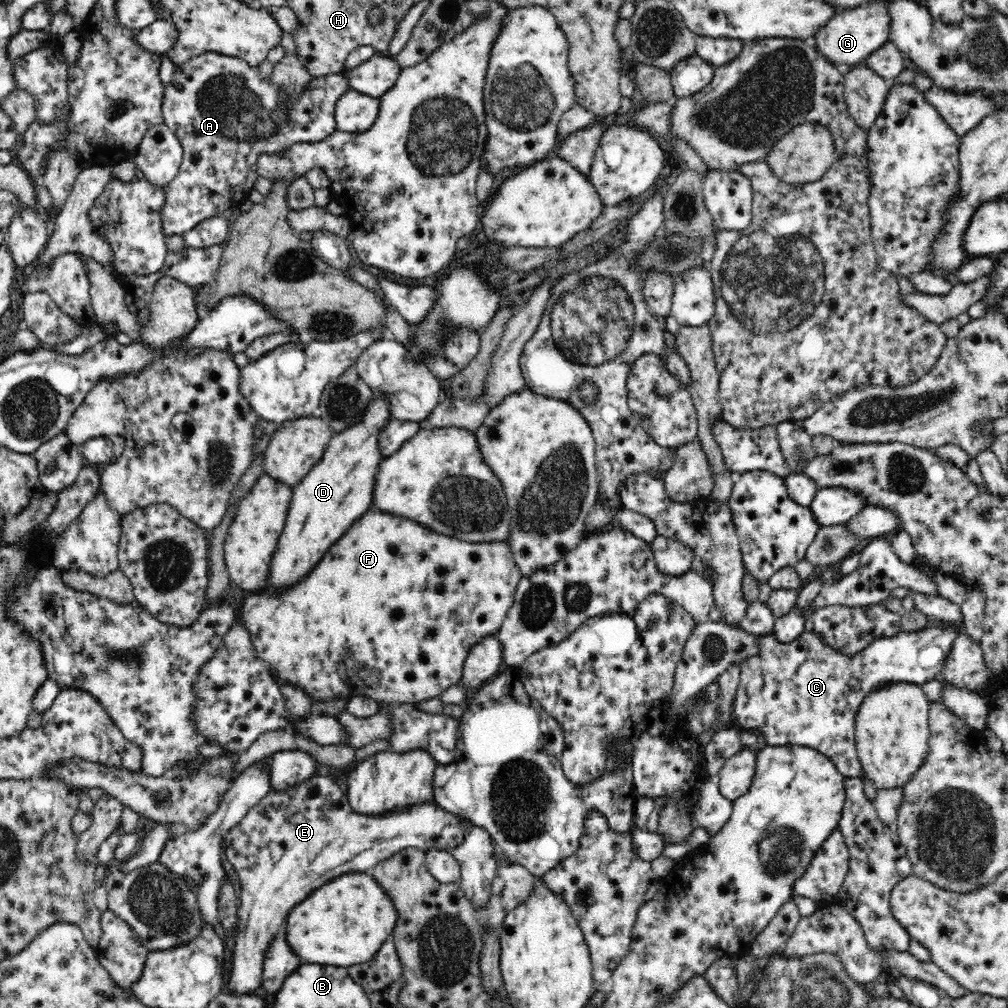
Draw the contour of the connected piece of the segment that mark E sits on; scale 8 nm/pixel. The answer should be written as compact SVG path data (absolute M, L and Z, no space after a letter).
M312 776L283 791L272 789L244 818L240 819L223 836L224 852L232 868L236 870L240 888L239 926L236 930L232 971L228 976L229 988L234 993L252 994L261 990L263 954L276 932L286 928L288 914L301 904L311 892L331 881L334 877L351 872L370 872L381 860L400 852L403 848L444 849L459 862L461 877L456 885L477 908L484 908L490 900L489 892L498 860L488 830L458 815L446 811L432 798L393 811L365 815L354 812L345 794L327 776Z

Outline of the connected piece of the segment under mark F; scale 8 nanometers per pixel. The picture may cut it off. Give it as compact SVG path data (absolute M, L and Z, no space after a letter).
M370 508L356 522L353 522L334 544L330 545L328 552L322 556L322 560L300 582L287 584L288 587L286 585L267 587L260 593L239 595L236 604L246 627L250 629L258 657L270 663L274 680L278 684L280 681L294 683L303 692L321 702L322 700L340 700L340 698L350 700L352 696L364 695L378 703L416 705L438 697L450 686L461 684L464 662L468 654L480 640L488 636L497 636L514 602L515 592L522 577L522 573L515 564L509 543L468 543L436 532L432 527L416 520L382 511L382 509Z

